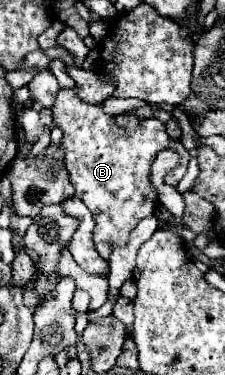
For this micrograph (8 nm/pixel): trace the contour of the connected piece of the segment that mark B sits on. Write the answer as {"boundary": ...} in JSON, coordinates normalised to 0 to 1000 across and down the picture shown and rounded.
{"boundary":[[[342,235],[324,240],[262,240],[244,283],[227,288],[236,299],[236,325],[280,347],[280,395],[289,395],[289,448],[307,459],[307,480],[333,501],[333,523],[369,533],[369,544],[404,560],[431,603],[413,619],[422,661],[449,677],[449,688],[484,693],[484,677],[511,656],[556,656],[573,640],[582,613],[627,581],[680,576],[689,571],[689,544],[698,544],[698,517],[680,512],[680,496],[662,491],[662,448],[689,427],[689,416],[724,395],[760,395],[769,405],[796,411],[796,443],[751,453],[733,464],[733,491],[787,496],[787,485],[822,469],[831,459],[831,432],[840,432],[840,405],[804,379],[778,379],[742,363],[733,331],[689,320],[689,315],[609,315],[591,304],[520,304],[484,309],[458,299],[458,283],[404,283],[369,272],[342,256]]]}

